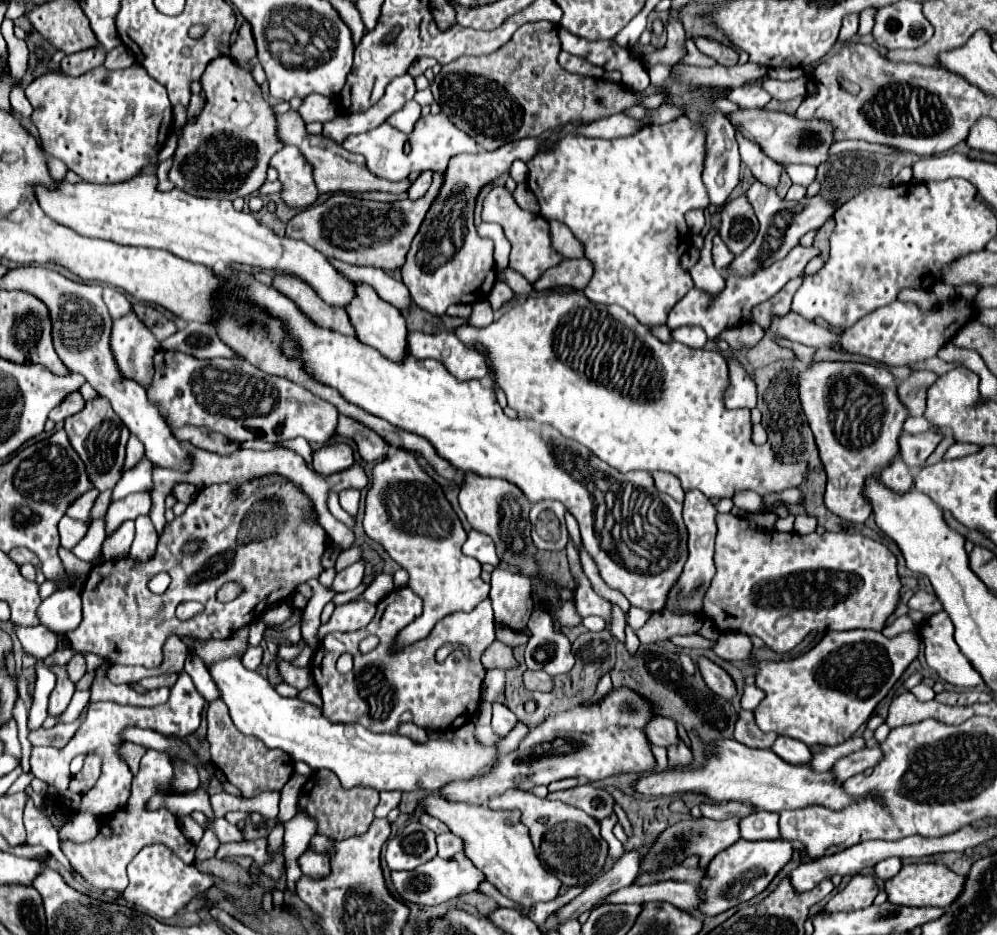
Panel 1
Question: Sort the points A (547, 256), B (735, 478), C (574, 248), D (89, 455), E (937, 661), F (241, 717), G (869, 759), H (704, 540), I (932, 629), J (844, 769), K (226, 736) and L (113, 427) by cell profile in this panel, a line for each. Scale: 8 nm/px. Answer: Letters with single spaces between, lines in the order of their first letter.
A
B
C
D L
E I
F
G J
H
K

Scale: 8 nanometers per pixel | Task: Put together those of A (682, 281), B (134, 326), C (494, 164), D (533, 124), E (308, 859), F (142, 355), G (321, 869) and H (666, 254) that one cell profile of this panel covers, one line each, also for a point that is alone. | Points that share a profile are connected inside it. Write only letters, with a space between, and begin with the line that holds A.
A H
B F
C
D
E G

